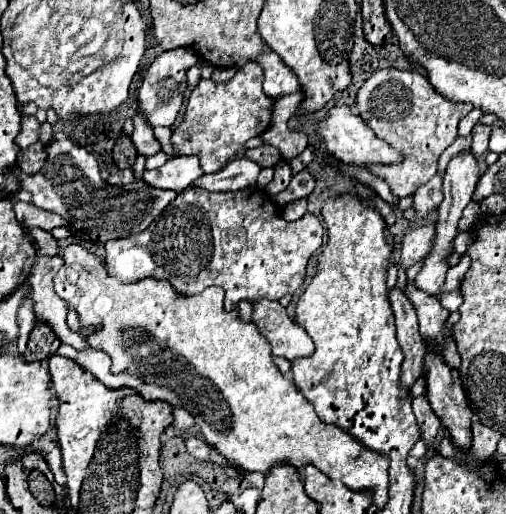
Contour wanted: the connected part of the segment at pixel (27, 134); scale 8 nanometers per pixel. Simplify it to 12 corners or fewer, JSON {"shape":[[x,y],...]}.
{"shape":[[22,117],[22,131],[16,139],[20,149],[28,149],[40,137],[36,117]]}

